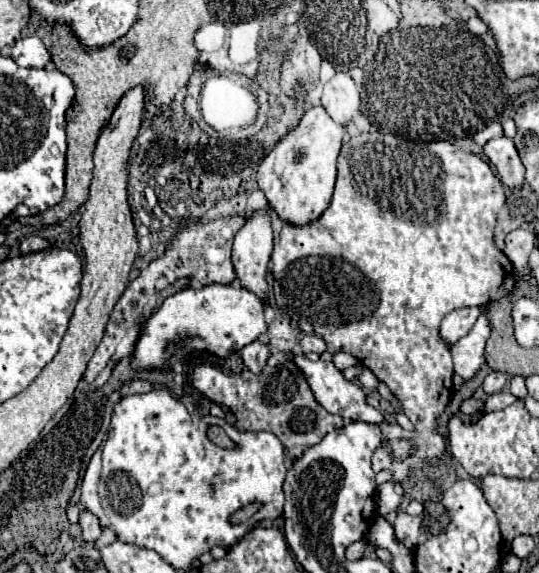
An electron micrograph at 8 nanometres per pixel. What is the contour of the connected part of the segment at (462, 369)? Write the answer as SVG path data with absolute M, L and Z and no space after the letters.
M481 305L481 315L475 321L473 329L461 337L457 343L451 345L451 355L453 355L453 363L455 363L455 373L461 375L465 381L469 381L479 367L485 363L485 343L489 339L491 327L489 327L489 319L487 319L487 309L489 305Z

